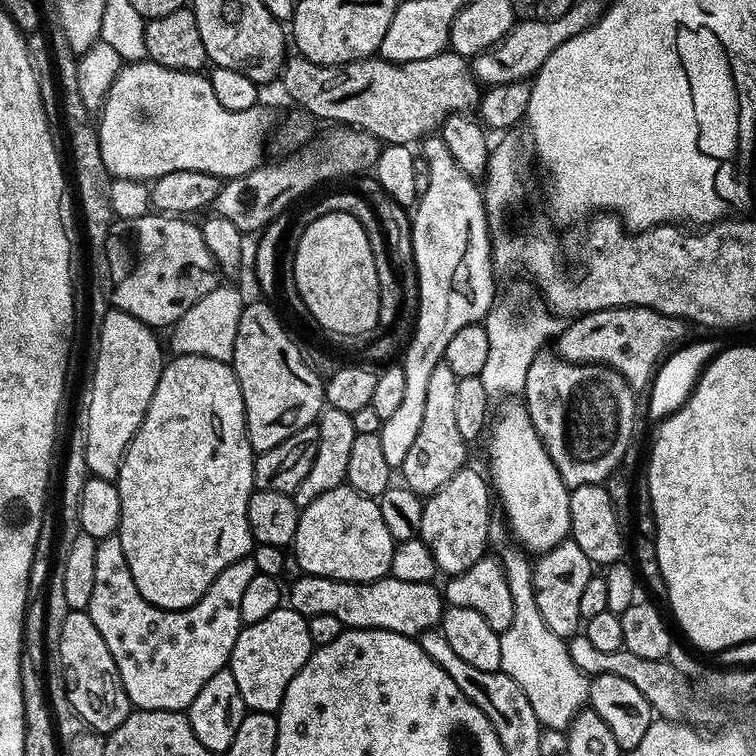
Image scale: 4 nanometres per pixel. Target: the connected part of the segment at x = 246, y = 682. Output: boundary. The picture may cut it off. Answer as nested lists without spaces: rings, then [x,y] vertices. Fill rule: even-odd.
[[[287,606],[276,608],[274,614],[266,614],[262,622],[243,625],[238,642],[234,642],[230,667],[234,682],[238,682],[238,694],[242,694],[245,709],[253,712],[279,712],[286,686],[290,686],[290,678],[302,670],[313,647],[308,617]]]

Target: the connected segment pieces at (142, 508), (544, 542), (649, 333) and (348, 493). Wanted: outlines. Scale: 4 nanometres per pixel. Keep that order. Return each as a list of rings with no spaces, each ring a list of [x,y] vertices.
[[[173,355],[164,365],[162,374],[158,378],[158,386],[154,386],[154,398],[150,398],[146,418],[142,418],[142,426],[138,426],[124,455],[120,475],[114,481],[122,498],[118,535],[122,542],[122,550],[126,554],[126,562],[130,566],[130,574],[134,578],[134,586],[138,586],[138,594],[142,594],[142,598],[146,598],[146,602],[150,602],[155,608],[163,608],[166,612],[176,612],[179,608],[188,608],[204,597],[206,590],[214,582],[214,578],[218,578],[218,574],[222,574],[222,570],[226,570],[226,566],[238,562],[242,557],[251,553],[254,541],[248,521],[248,503],[254,491],[253,467],[254,453],[248,441],[248,431],[244,421],[242,390],[238,386],[238,378],[231,363],[205,356]]]
[[[520,402],[509,404],[512,405],[497,420],[495,417],[491,429],[492,441],[488,444],[486,467],[490,488],[498,497],[508,529],[520,547],[528,554],[549,552],[554,546],[569,539],[572,531],[568,497],[570,489],[562,482],[550,454],[546,454],[546,446],[534,430],[534,422],[527,407]]]
[[[607,308],[585,312],[572,324],[554,345],[561,360],[572,364],[603,364],[613,368],[633,390],[647,389],[662,357],[685,339],[685,321],[649,308]]]
[[[341,486],[326,490],[326,494],[302,509],[294,553],[304,574],[367,584],[369,580],[383,580],[391,573],[396,545],[390,530],[386,530],[379,503],[373,497]]]

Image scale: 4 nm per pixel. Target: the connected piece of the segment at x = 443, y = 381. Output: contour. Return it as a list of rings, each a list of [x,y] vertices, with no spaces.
[[[441,363],[434,366],[430,373],[430,383],[426,393],[426,407],[422,417],[422,427],[406,453],[406,462],[398,469],[404,487],[414,490],[422,498],[427,498],[437,492],[460,468],[465,467],[468,456],[469,441],[462,438],[457,425],[457,391],[460,377],[450,370],[450,366]]]

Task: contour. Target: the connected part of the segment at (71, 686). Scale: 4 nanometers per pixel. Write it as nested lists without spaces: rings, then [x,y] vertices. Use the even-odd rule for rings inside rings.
[[[87,610],[68,611],[66,622],[62,622],[62,634],[58,634],[54,656],[60,659],[58,667],[68,690],[70,706],[74,706],[76,713],[95,732],[107,734],[126,722],[133,706],[122,686],[122,678],[118,678],[118,666],[114,666],[114,658],[110,658],[110,649],[106,647],[102,634],[98,634],[98,626],[90,622]]]

